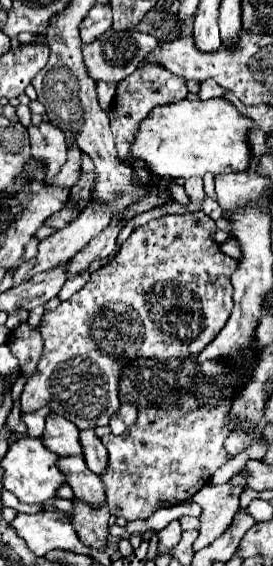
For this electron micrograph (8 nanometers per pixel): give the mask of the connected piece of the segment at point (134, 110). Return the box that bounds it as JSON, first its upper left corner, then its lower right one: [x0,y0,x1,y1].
[109,63,189,183]

